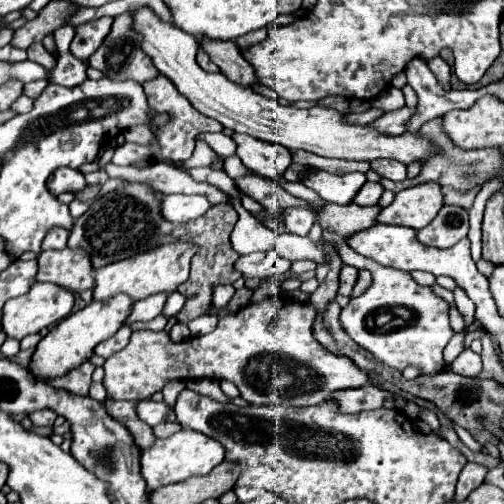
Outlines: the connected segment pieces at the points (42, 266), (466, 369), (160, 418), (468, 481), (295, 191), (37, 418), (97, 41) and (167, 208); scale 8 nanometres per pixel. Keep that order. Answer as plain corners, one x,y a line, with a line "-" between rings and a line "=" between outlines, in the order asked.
84,248
48,250
38,256
38,282
52,282
72,292
94,288
94,268
=
464,350
452,364
452,372
460,376
476,376
482,370
480,354
474,354
472,350
=
142,400
136,404
136,408
138,408
138,418
148,426
164,422
164,416
168,412
168,406
164,402
154,402
154,400
=
468,462
468,464
464,466
464,470
460,472
460,480
458,480
458,488
456,488
454,502
462,502
462,500
466,500
466,496
468,496
474,488
478,488
478,486
484,482
486,472
488,472
486,466
=
283,176
277,182
293,196
309,201
314,208
322,208
322,200
314,190
307,188
302,182
287,182
=
38,410
30,414
30,420
34,426
52,426
56,420
56,414
52,410
=
98,18
78,26
76,36
70,44
70,52
80,60
88,60
100,48
102,40
108,36
112,22
112,18
=
170,194
162,198
162,216
174,224
182,224
194,220
210,208
206,196
186,196
186,194

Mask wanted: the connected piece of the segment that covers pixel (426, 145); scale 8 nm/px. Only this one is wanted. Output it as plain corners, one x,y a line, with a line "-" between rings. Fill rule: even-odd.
148,6
134,10
132,28
134,28
134,32
138,32
142,36
140,46
142,46
144,54
152,58
154,66
168,80
172,80
172,84
178,88
178,92
184,94
198,112
218,120
224,128
250,134
264,142
280,144
280,146
288,148
290,152
306,150
306,152
326,156
326,158
364,160
364,162
372,162
376,158
392,158
402,164
412,164
412,162
424,164
430,156
442,154
442,150
436,144
432,144
418,132
404,132
400,136
390,136
390,134
378,132
372,126
348,124
344,120
342,112
326,108
326,106
314,106
310,110
282,106
276,100
270,100
262,94
256,94
250,88
242,88
242,86
230,82
220,72
218,74
204,72
194,60
194,56
196,56
194,44
198,44
196,38
178,30
170,22
162,22

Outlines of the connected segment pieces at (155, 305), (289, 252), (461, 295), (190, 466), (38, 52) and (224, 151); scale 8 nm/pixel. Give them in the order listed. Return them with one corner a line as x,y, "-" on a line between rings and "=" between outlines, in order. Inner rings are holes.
158,292
158,294
152,294
152,296
144,298
144,300
138,300
132,306
132,314
128,316
126,324
134,322
134,320
150,320
150,318
158,316
158,312
162,312
168,296
170,296
170,292
=
280,234
274,250
290,262
294,262
294,260
312,260
316,264
328,262
328,254
324,252
322,242
312,242
308,236
=
456,288
454,290
454,300
456,300
458,312
464,316
466,326
470,326
474,322
474,302
466,296
466,292
462,288
=
178,423
174,425
174,433
176,434
172,434
170,438
154,440
154,444
146,448
146,452
142,452
142,476
146,480
148,492
154,492
168,484
188,480
190,476
208,474
214,466
218,466
224,460
224,448
216,440
200,432
194,432
190,428
183,428
=
34,42
26,52
28,52
28,58
30,58
30,60
40,62
46,70
50,70
50,68
54,66
54,62
56,62
56,58
42,46
42,42
=
218,132
218,134
200,134
200,140
204,140
216,154
220,156
232,156
236,152
236,144
230,136
226,136
224,132

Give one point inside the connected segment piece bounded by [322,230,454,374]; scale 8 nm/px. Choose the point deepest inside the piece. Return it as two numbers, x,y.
403,324

